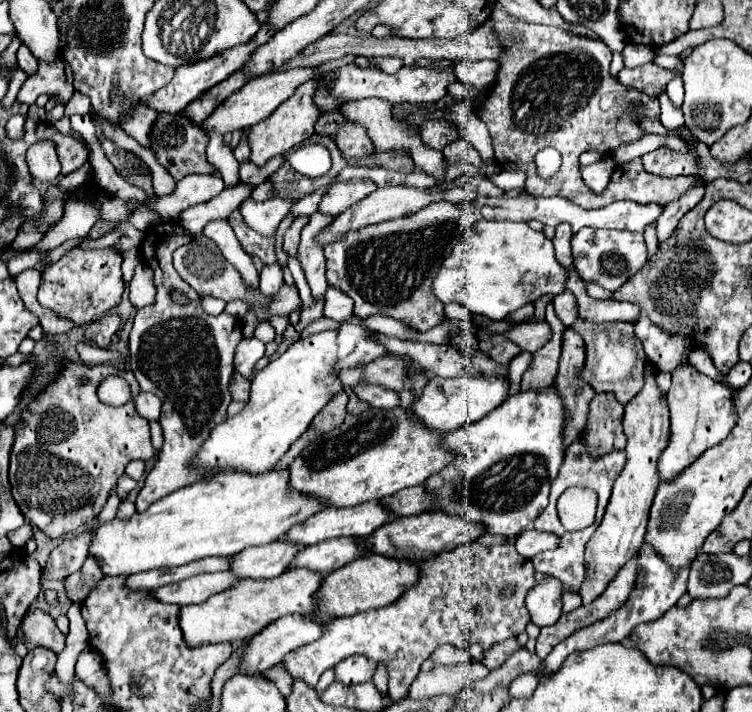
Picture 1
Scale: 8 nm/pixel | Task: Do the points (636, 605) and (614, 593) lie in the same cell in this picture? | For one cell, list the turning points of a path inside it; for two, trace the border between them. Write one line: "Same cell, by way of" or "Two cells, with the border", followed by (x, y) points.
Two cells, with the border (576, 632), (581, 630), (581, 628), (599, 623), (601, 620), (612, 616), (629, 600), (629, 596), (631, 596), (636, 588), (639, 577), (639, 552)

